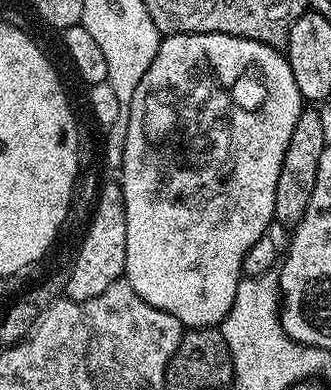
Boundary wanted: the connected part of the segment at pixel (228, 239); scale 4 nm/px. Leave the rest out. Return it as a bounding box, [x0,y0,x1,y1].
[118,32,302,329]

